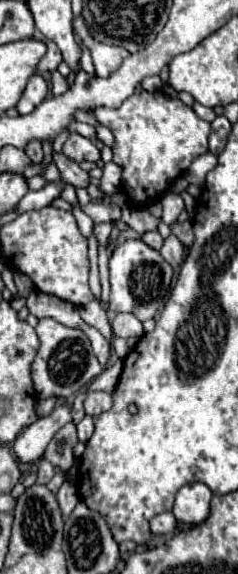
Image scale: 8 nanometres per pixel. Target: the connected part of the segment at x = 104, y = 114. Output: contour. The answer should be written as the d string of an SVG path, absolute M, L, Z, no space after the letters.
M164 91L134 93L118 109L96 107L94 115L114 135L112 161L122 167L120 189L130 207L150 207L196 157L208 153L210 123L200 119L178 97L168 97Z

